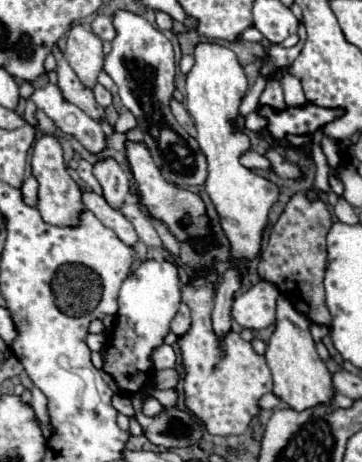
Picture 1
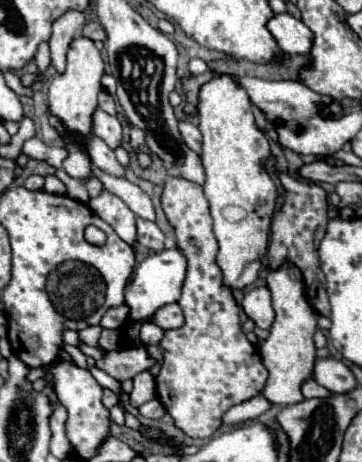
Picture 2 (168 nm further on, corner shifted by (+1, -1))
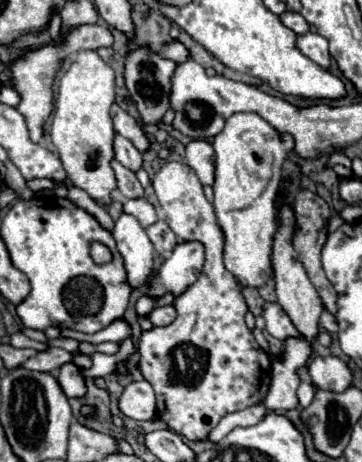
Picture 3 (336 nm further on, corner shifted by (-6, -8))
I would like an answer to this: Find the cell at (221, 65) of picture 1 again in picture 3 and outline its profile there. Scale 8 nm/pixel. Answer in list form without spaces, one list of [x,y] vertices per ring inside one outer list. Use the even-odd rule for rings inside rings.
[[[234,114],[226,120],[220,134],[214,136],[216,174],[214,174],[214,208],[224,234],[224,266],[242,284],[260,288],[272,276],[272,240],[276,234],[276,194],[282,180],[282,164],[292,150],[292,138],[282,136],[258,114]]]

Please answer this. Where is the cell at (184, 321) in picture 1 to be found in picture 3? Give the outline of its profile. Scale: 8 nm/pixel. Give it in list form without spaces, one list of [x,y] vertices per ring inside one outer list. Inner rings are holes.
[[[170,304],[170,306],[162,306],[162,308],[154,308],[150,314],[148,314],[150,322],[154,326],[168,326],[176,320],[176,308]]]

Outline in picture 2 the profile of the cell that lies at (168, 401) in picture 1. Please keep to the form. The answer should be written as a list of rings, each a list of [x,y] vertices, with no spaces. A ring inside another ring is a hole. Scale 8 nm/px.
[[[149,371],[145,373],[137,373],[137,377],[133,377],[133,391],[129,393],[129,403],[133,407],[139,407],[147,401],[155,399],[155,379]]]

